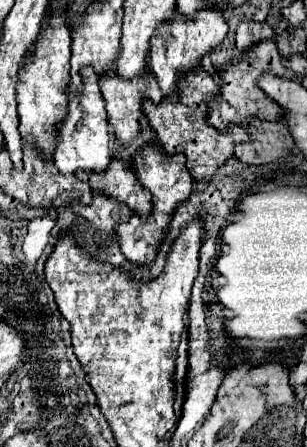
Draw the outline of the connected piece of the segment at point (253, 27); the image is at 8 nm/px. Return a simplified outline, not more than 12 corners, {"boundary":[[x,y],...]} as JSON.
{"boundary":[[240,23],[236,49],[244,53],[250,45],[274,39],[266,23]]}

